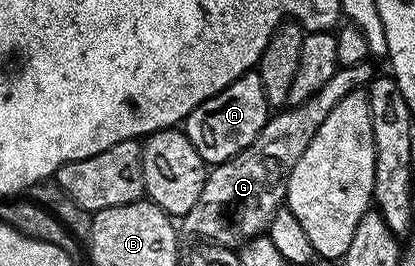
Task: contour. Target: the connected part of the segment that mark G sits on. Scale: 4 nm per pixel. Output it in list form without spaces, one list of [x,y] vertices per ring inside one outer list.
[[[365,60],[356,65],[342,66],[337,76],[329,79],[329,83],[325,83],[325,87],[305,103],[272,112],[261,135],[257,135],[245,151],[208,172],[197,203],[193,203],[187,216],[182,218],[182,228],[204,237],[204,242],[224,247],[242,247],[248,241],[264,236],[270,230],[271,220],[277,211],[284,208],[289,175],[293,175],[297,159],[305,155],[305,147],[313,143],[313,135],[317,135],[329,111],[333,111],[345,95],[372,84],[370,81],[375,77],[375,69],[371,64],[370,60]]]

